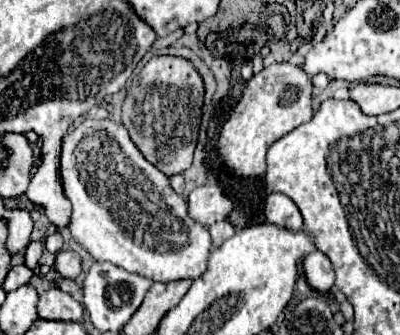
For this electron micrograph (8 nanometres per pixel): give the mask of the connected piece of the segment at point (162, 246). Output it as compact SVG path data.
M81 121L63 139L61 181L73 205L69 231L97 261L109 261L155 283L199 279L211 255L209 231L187 217L187 203L135 147L123 123Z

